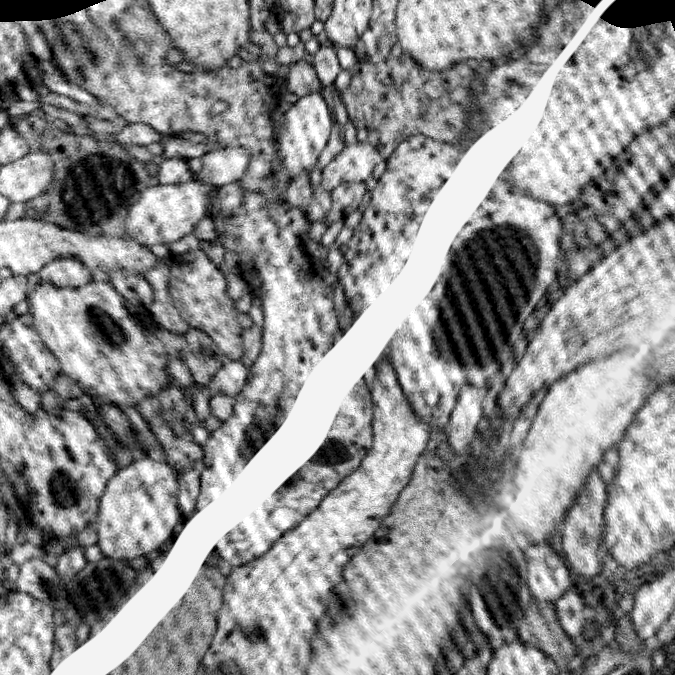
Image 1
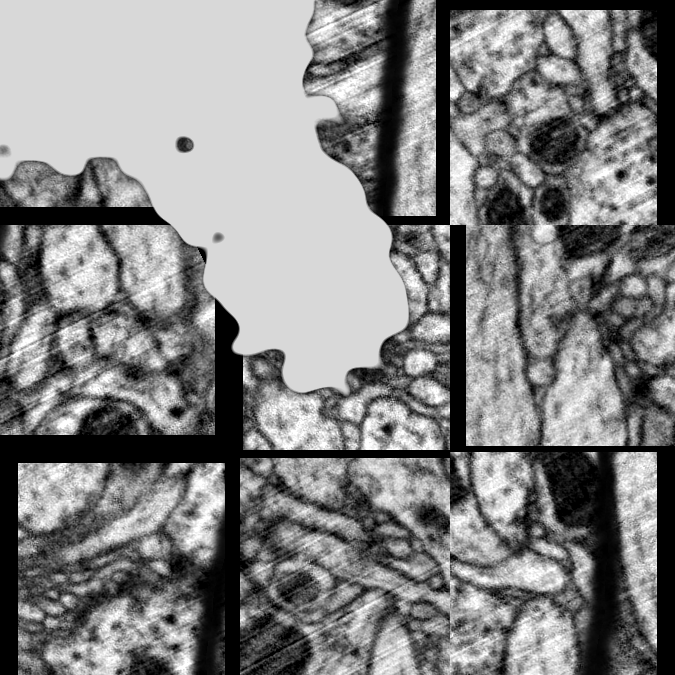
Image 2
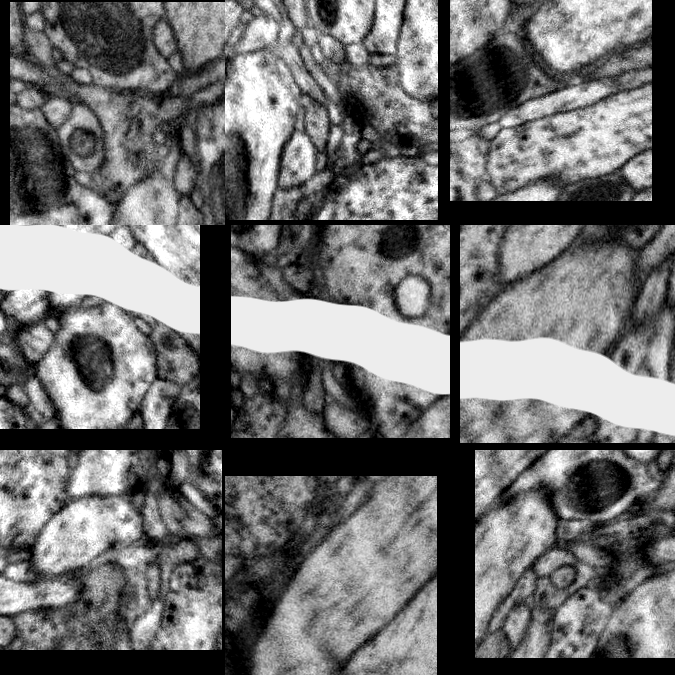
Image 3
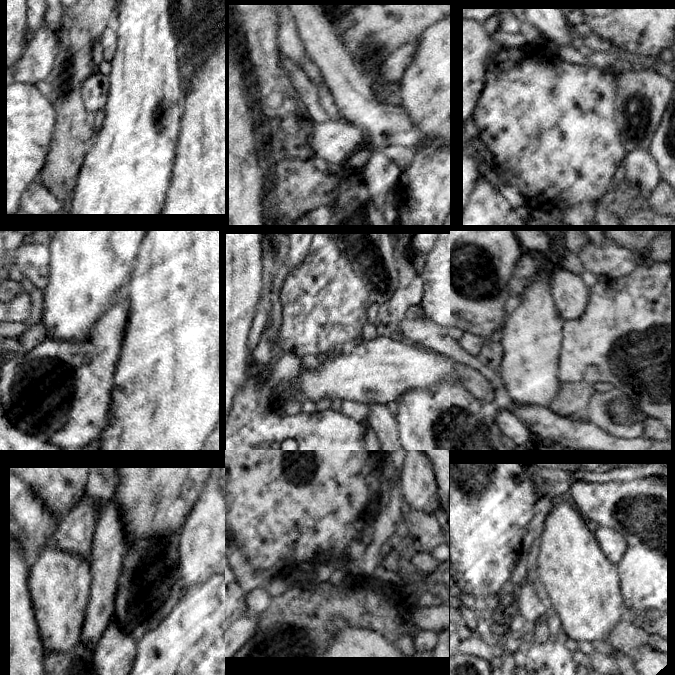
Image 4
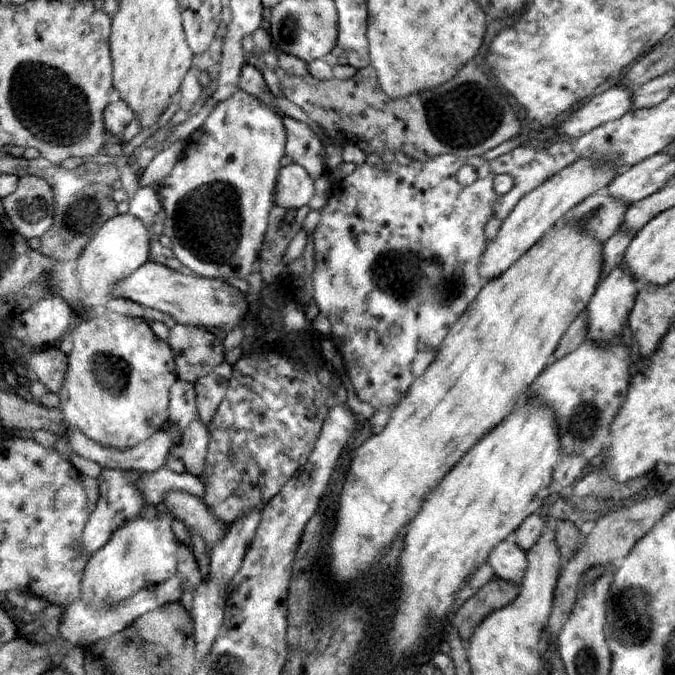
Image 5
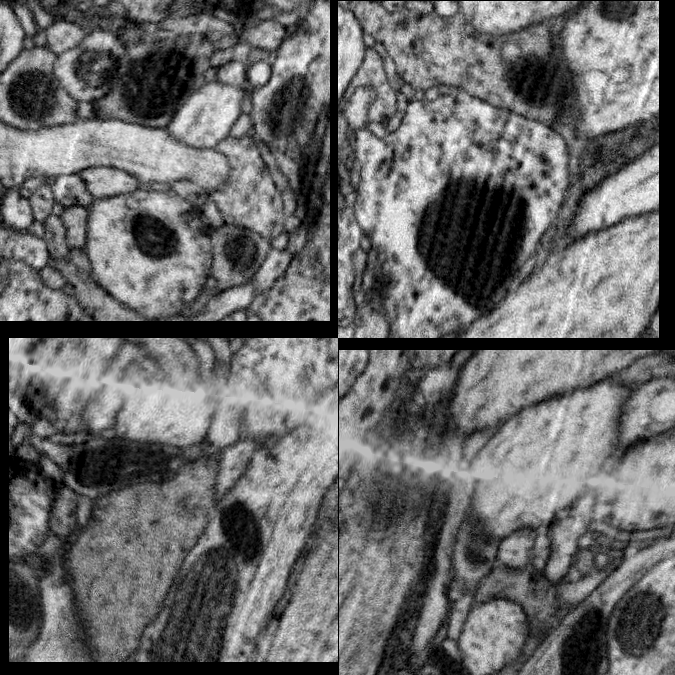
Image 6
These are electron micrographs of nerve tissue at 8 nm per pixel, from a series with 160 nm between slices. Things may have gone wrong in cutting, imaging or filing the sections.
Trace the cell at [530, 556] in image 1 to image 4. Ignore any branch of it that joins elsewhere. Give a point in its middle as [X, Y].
[37, 202]

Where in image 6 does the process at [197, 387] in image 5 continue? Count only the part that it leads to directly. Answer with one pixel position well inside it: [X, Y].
[276, 263]

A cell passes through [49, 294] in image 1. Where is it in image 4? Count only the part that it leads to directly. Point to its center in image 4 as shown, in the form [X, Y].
[460, 276]

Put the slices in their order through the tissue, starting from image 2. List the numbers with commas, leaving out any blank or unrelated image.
2, 4, 3, 5, 6, 1

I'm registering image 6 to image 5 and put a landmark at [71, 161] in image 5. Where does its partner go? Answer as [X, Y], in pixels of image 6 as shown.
[162, 24]

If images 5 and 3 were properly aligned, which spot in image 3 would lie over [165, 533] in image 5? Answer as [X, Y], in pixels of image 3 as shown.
[133, 506]

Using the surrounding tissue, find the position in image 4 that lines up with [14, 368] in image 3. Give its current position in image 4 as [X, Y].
[553, 241]

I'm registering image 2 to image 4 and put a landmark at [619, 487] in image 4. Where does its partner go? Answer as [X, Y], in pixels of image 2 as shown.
[264, 520]

